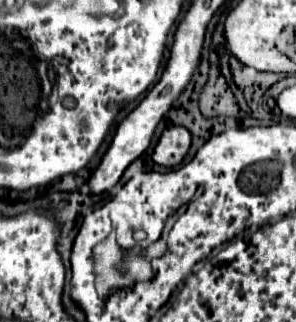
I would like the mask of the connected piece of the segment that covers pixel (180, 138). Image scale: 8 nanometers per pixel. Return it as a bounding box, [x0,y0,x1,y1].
[152,126,190,166]

